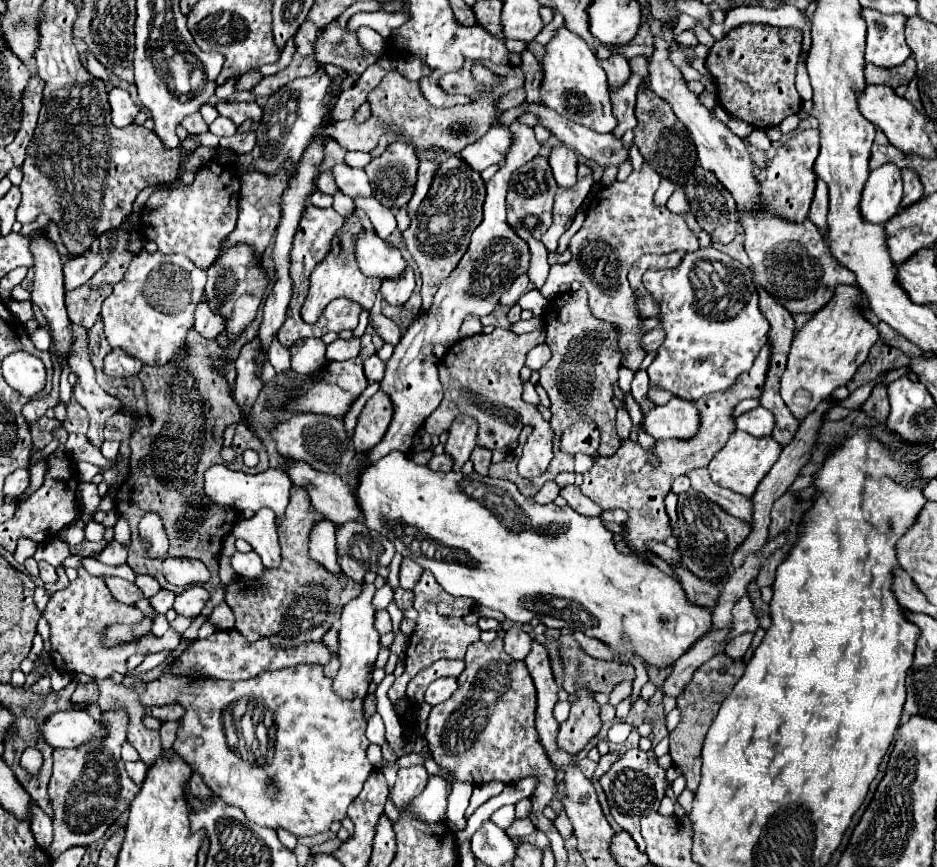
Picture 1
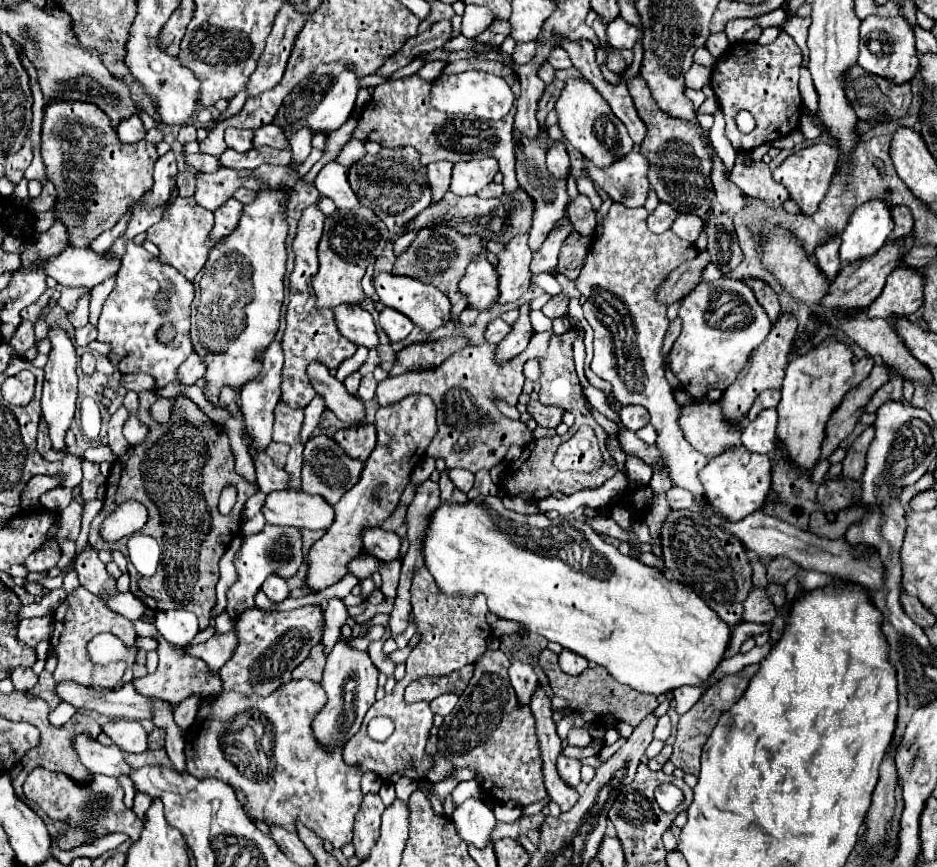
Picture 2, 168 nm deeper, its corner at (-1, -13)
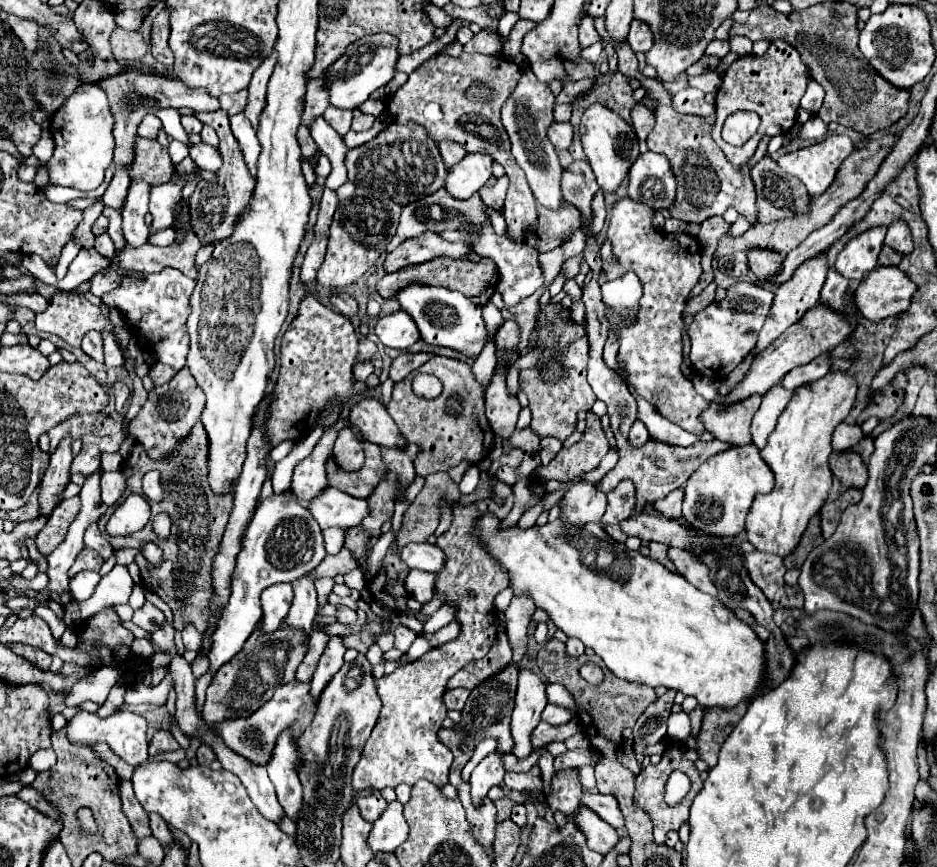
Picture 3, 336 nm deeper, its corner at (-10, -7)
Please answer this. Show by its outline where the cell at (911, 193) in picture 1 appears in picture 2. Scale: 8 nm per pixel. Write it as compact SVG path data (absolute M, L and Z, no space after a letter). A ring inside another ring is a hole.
M896 205L896 207L892 209L892 217L894 217L896 227L894 227L894 231L890 233L890 241L896 241L896 239L900 239L900 237L906 237L906 235L912 231L912 227L914 227L914 219L912 219L910 209L906 209L906 207L902 207L902 205Z

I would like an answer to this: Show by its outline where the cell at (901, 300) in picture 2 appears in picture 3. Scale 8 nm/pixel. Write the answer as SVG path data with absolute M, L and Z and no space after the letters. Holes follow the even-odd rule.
M875 267L853 291L853 303L869 321L881 321L909 307L915 283L899 267Z

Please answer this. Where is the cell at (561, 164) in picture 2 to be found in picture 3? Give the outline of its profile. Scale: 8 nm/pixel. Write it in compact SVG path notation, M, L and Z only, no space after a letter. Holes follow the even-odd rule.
M553 121L549 127L549 141L557 147L557 149L569 149L571 141L573 141L573 125L567 123L559 123Z

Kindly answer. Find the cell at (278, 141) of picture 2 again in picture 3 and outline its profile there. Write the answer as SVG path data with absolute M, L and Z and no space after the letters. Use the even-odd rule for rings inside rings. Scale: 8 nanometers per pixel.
M305 125L299 127L299 133L297 133L297 139L299 139L299 145L301 145L301 153L303 157L311 157L311 155L317 155L317 147L315 147L315 141L313 141L313 149L311 149L311 135L309 135L309 129Z

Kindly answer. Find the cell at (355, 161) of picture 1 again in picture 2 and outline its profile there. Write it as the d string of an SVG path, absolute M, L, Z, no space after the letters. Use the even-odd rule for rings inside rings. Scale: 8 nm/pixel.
M354 141L354 143L346 145L346 147L342 147L342 151L340 151L340 155L338 155L336 159L340 161L340 165L344 165L346 169L350 169L350 167L352 167L354 163L358 163L364 155L366 155L364 145L362 145L360 141Z

